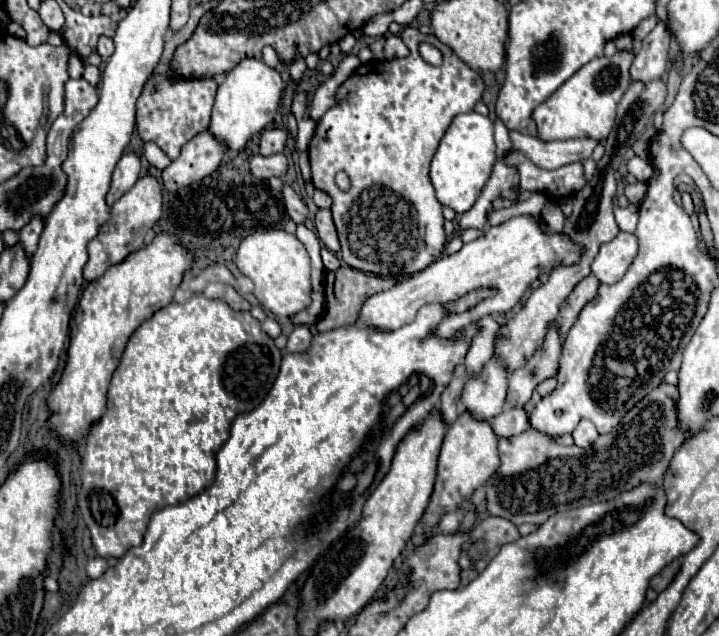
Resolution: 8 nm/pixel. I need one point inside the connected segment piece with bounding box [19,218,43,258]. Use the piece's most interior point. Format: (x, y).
(30, 234)

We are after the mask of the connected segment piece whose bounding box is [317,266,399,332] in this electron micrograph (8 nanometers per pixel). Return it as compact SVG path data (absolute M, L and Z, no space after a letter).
M341 266L335 272L333 288L327 290L327 312L317 322L317 328L323 332L355 324L361 304L369 296L393 288L397 282L395 278L379 278L369 272Z

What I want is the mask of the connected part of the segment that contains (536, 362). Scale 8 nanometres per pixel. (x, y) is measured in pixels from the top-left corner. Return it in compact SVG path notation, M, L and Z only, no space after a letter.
M551 322L535 354L527 358L523 368L517 368L509 374L507 402L511 406L525 406L537 384L557 374L561 348L563 348L563 338L559 334L557 322Z

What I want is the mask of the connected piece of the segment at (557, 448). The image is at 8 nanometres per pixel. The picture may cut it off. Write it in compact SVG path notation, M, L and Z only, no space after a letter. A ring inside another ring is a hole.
M661 382L639 400L607 436L599 436L593 448L563 446L539 432L499 438L501 466L489 478L487 510L513 524L543 524L553 514L575 510L593 502L605 502L637 484L657 484L669 468L675 450L685 442L685 430L677 422L677 386Z

